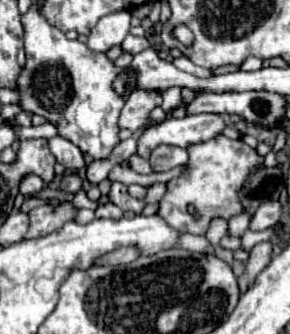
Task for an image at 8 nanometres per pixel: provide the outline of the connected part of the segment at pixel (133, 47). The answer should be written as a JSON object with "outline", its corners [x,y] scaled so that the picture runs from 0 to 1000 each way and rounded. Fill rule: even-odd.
{"outline":[[[441,102],[421,126],[421,150],[428,156],[448,156],[448,162],[476,162],[483,150],[503,150],[503,144],[524,144],[517,120],[503,108],[455,108]]]}

